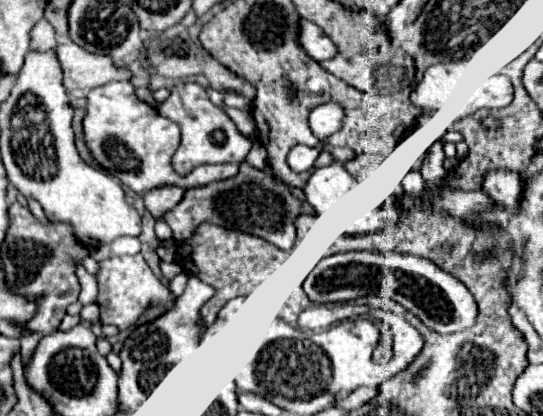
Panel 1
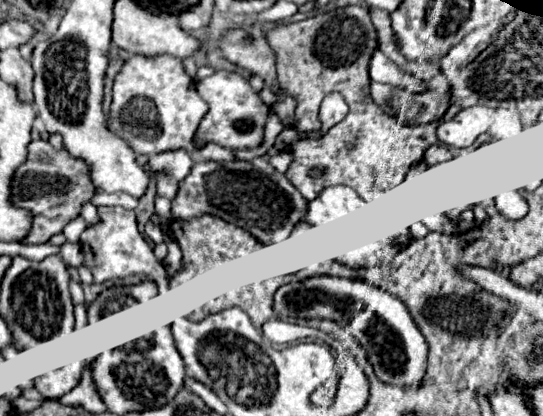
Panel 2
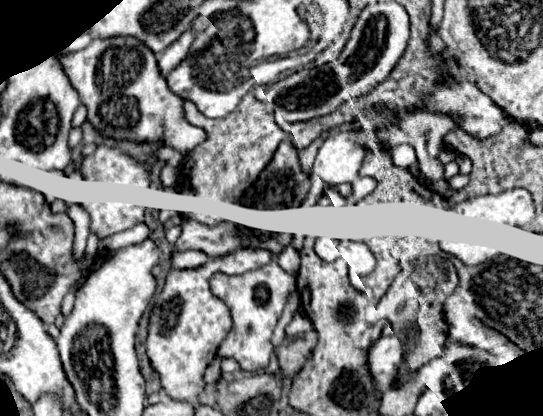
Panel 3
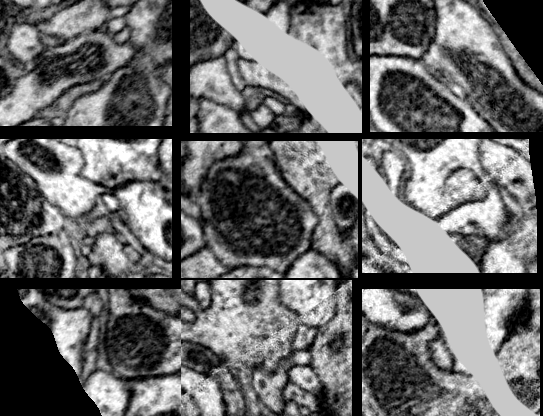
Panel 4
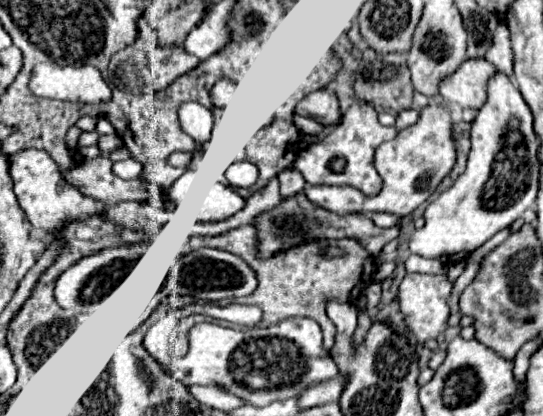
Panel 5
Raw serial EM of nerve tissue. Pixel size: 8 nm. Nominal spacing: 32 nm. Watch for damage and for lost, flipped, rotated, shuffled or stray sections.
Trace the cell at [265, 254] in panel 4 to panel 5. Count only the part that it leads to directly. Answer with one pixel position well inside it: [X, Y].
[298, 221]

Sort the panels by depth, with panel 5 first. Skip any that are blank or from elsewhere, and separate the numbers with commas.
5, 3, 1, 2, 4

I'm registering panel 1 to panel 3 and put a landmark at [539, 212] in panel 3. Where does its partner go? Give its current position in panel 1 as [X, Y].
[514, 79]

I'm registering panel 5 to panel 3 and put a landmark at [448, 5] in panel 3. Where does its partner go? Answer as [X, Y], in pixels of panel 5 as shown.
[9, 287]

